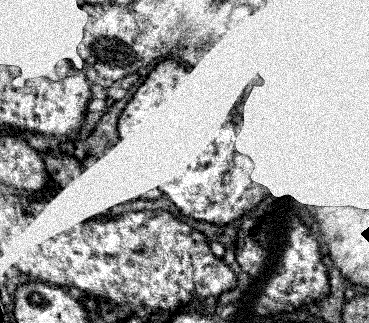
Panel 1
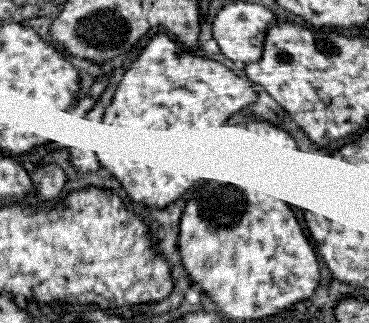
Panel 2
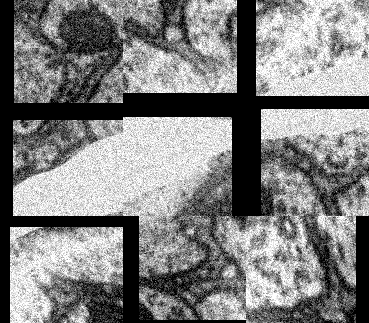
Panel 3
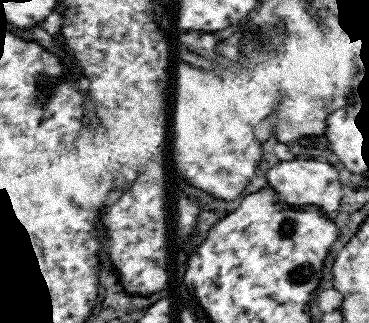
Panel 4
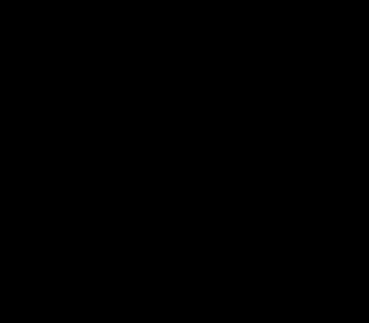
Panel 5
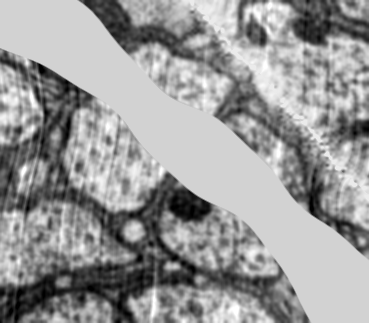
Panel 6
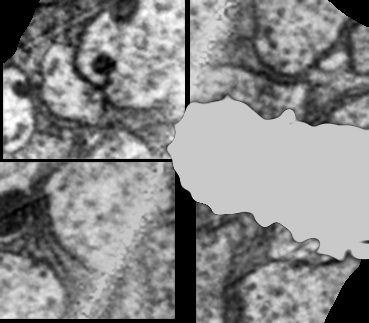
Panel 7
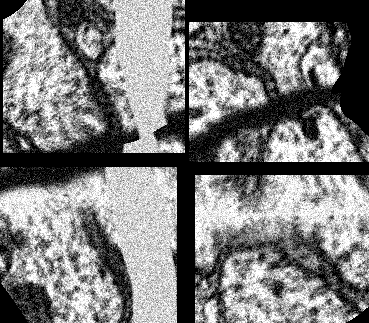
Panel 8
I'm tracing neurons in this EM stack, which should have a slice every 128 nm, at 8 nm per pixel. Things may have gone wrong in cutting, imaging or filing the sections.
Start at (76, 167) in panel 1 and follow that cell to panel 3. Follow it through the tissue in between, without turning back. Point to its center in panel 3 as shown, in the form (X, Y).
(42, 158)

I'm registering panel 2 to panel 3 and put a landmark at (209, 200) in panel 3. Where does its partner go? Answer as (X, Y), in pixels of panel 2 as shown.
(203, 183)

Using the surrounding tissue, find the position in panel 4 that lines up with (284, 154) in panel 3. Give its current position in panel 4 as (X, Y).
(196, 229)

